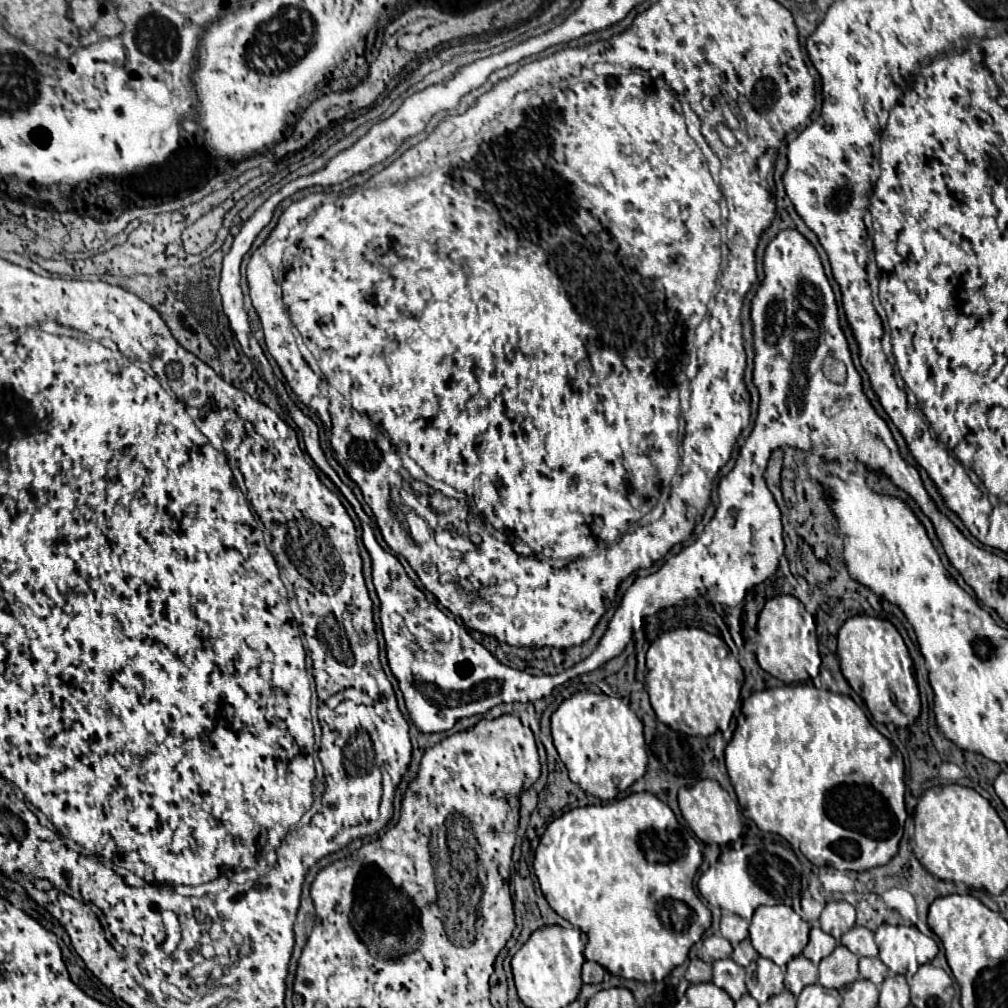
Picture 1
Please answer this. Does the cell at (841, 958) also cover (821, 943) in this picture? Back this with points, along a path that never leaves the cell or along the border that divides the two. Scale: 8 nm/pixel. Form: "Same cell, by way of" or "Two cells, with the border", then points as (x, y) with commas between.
Two cells, with the border (818, 965), (821, 963), (822, 959), (825, 959), (827, 956), (829, 956), (829, 954), (832, 954), (833, 950), (839, 944)

